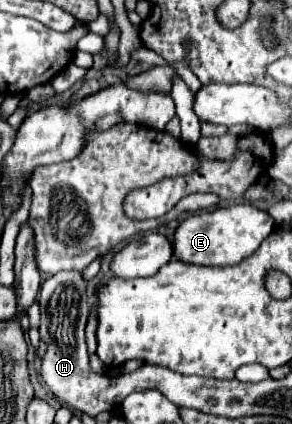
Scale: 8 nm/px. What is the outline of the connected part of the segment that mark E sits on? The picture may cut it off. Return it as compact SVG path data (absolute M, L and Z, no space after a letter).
M236 204L228 208L220 208L214 212L194 214L186 218L176 234L174 234L174 256L188 264L202 264L202 266L232 266L242 262L244 258L252 256L254 250L268 238L274 230L274 218L254 208L252 204Z

